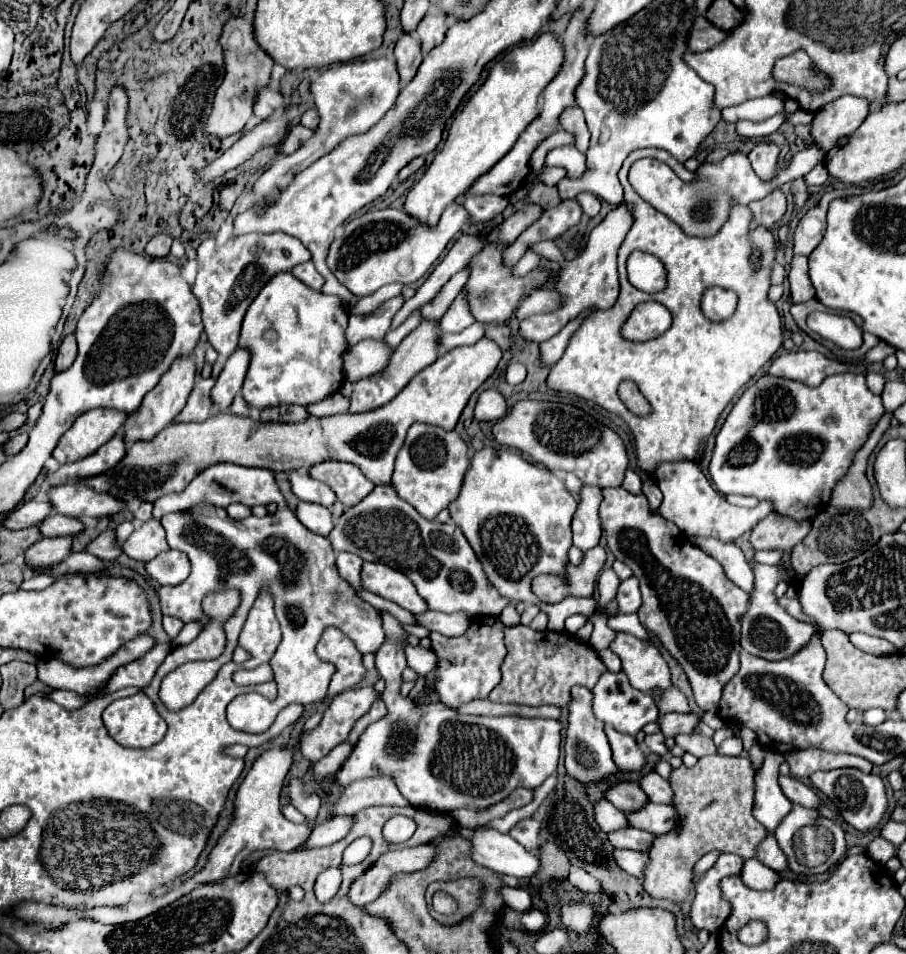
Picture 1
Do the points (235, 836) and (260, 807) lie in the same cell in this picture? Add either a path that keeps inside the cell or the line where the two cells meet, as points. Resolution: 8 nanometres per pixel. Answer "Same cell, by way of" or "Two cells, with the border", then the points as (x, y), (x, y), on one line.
Same cell, by way of (251, 824)

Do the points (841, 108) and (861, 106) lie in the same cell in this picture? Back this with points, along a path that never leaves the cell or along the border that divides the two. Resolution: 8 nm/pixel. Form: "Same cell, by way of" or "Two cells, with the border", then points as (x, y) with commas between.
Same cell, by way of (851, 107)

